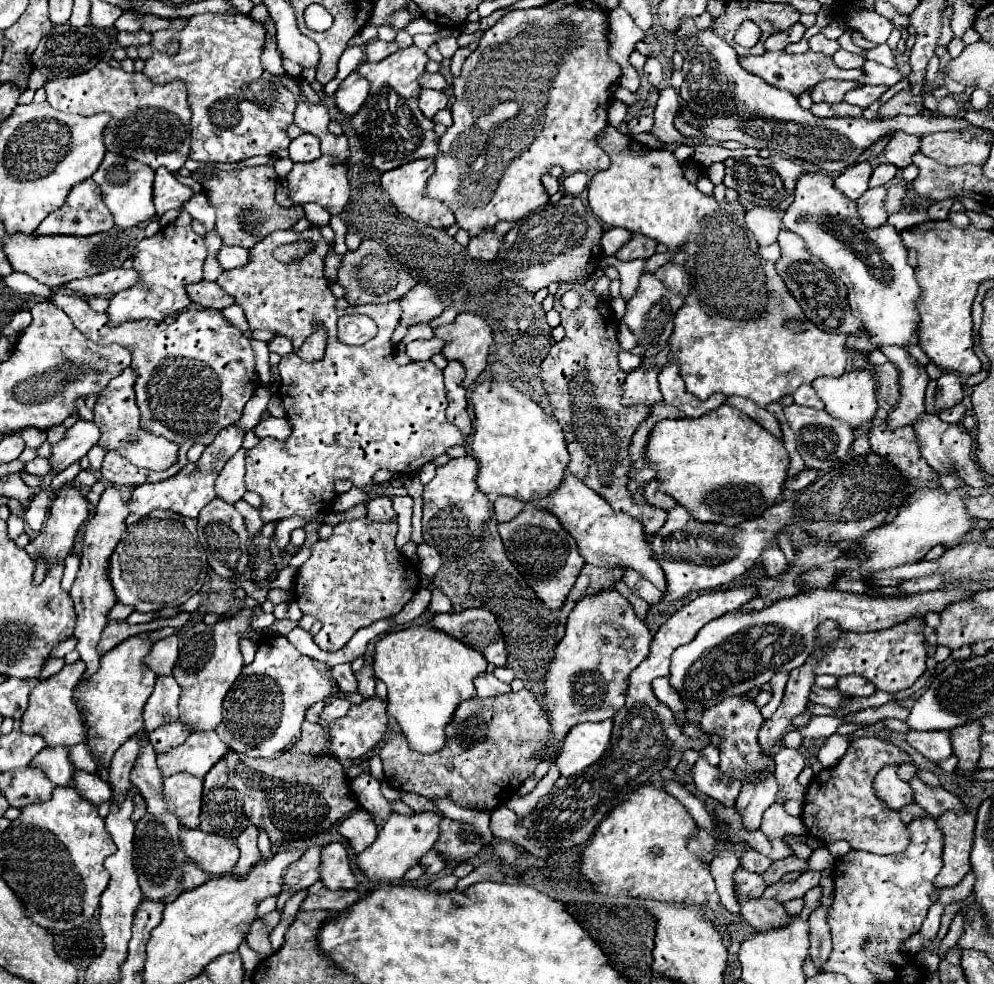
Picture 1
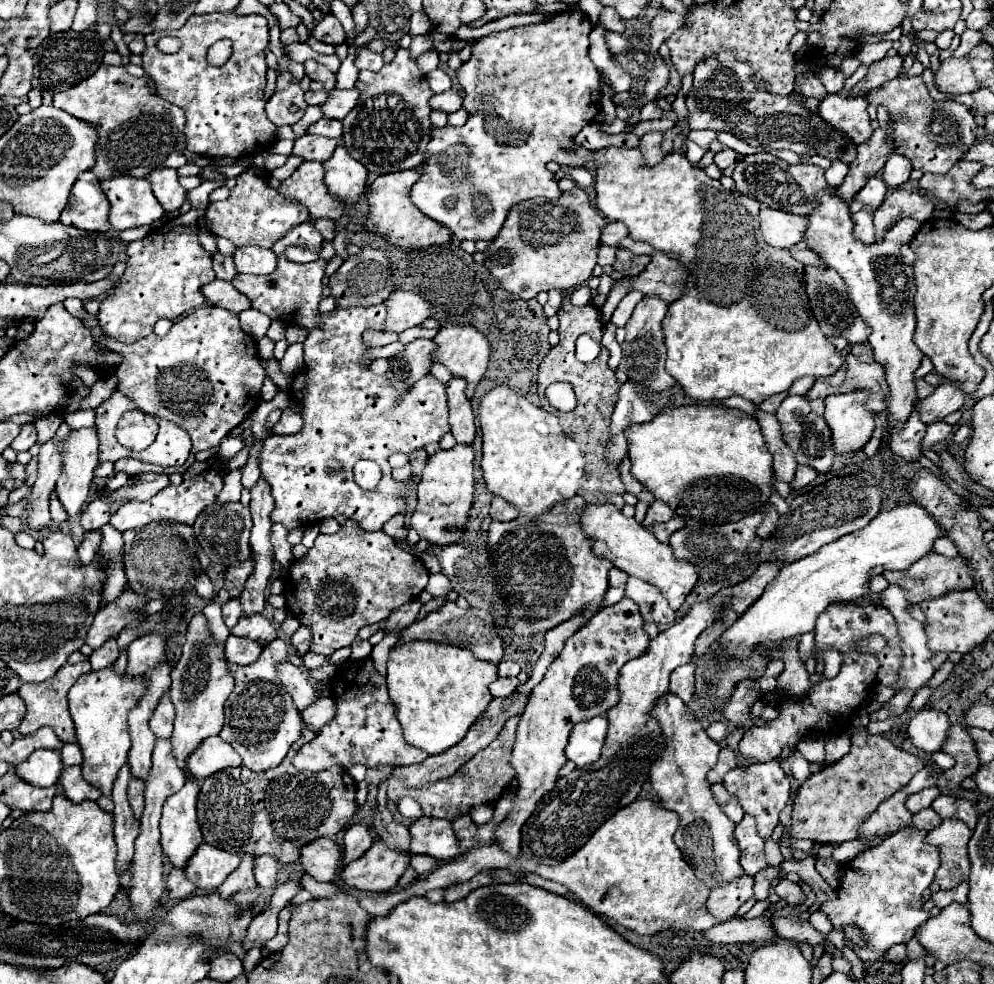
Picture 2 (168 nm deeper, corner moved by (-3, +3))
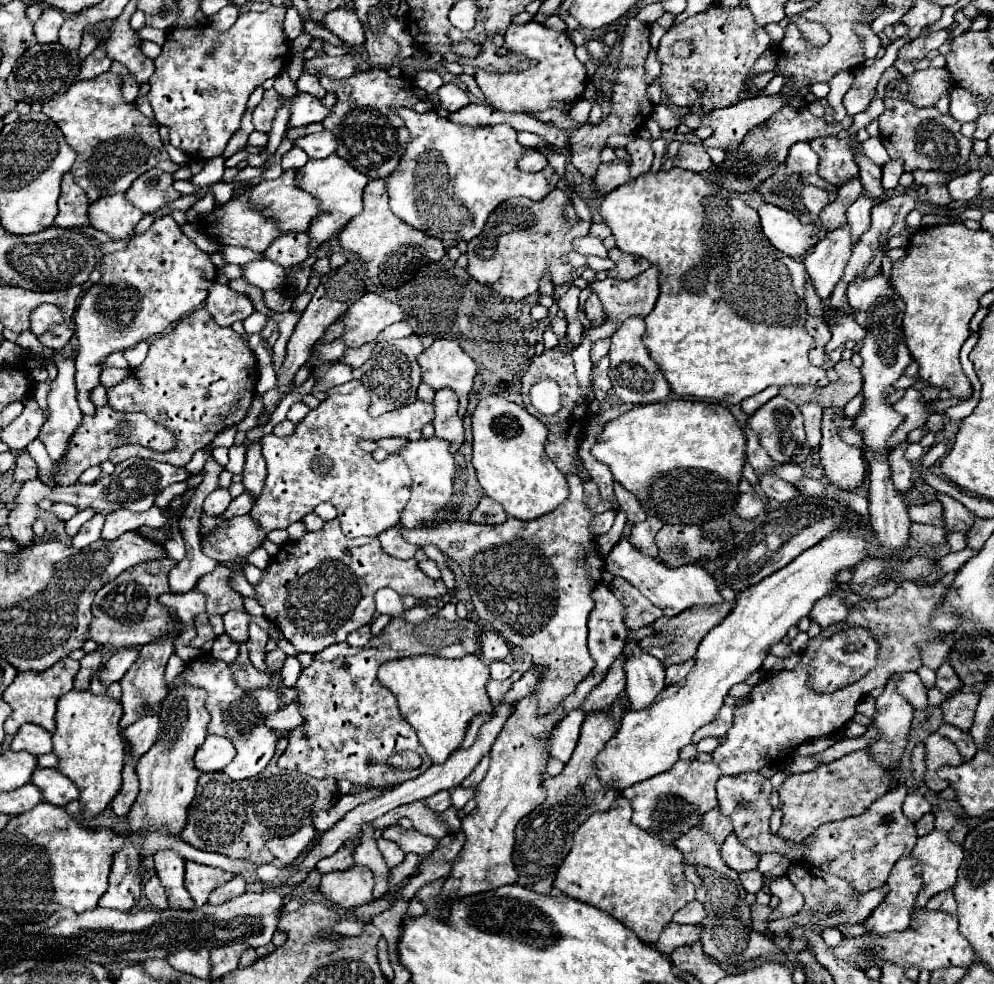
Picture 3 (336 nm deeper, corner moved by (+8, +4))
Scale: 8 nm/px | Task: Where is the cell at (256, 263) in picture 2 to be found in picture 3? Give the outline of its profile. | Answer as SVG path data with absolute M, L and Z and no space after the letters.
M267 257L263 259L255 259L255 261L249 261L245 265L241 265L243 269L243 277L263 289L263 291L271 291L271 289L277 289L285 277L285 269L273 261L269 261Z

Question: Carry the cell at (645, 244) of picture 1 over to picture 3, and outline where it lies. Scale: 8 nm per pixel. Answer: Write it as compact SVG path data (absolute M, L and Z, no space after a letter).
M617 247L609 251L609 259L615 263L615 267L607 271L607 275L613 279L633 279L633 277L641 275L651 265L647 259L623 253Z

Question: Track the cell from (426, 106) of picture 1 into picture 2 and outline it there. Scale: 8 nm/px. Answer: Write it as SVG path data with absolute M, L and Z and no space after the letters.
M450 88L444 94L434 94L430 100L432 110L444 110L444 112L456 112L462 108L462 96L454 88Z

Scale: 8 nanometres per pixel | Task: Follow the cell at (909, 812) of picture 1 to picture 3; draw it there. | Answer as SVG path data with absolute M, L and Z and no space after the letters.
M931 813L923 815L923 817L915 823L915 831L917 831L919 837L925 835L925 833L931 833L933 829L935 829L935 823L933 823L933 815L931 815Z

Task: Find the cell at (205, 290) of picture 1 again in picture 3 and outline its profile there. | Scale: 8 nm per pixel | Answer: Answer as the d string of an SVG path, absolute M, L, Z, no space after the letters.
M215 281L213 287L209 287L205 307L221 327L231 327L235 321L241 321L253 313L253 303L247 295L235 293L219 281Z

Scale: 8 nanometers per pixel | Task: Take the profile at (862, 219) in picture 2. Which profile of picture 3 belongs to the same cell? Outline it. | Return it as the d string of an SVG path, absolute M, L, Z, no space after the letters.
M849 223L827 233L811 251L807 251L803 263L807 273L815 285L815 291L821 299L827 299L835 285L839 283L851 255L853 239L849 231Z

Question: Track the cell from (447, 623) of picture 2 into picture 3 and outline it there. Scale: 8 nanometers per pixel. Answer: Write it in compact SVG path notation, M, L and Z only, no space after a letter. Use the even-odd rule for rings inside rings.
M447 603L439 613L431 615L417 605L407 609L399 619L391 619L379 637L373 637L365 647L335 643L317 653L309 667L303 667L297 681L305 723L289 731L289 745L281 755L281 769L297 769L305 775L323 779L349 779L355 785L387 787L415 779L427 771L433 761L419 745L413 727L401 717L395 696L377 681L381 663L411 655L439 655L461 659L481 651L481 627L471 619L459 619L453 603ZM401 751L415 751L423 757L417 769L395 769L387 761Z

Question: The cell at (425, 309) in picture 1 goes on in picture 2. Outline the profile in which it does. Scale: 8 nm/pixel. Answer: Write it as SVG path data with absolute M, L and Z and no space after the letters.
M396 290L386 300L384 306L388 308L384 328L386 332L404 332L406 328L422 324L426 318L430 318L430 306L428 302L416 294L416 292L404 292Z

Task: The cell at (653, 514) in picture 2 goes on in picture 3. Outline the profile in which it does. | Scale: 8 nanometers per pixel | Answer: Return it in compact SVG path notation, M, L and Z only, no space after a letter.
M647 517L645 521L635 523L633 529L631 529L631 543L637 549L641 549L643 553L647 553L651 557L657 557L659 549L655 545L655 535L661 529L661 525L663 525L663 521L657 519L657 517Z

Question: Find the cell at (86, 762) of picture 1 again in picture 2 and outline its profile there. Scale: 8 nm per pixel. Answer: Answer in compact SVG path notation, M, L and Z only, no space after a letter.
M64 744L62 752L60 752L64 766L72 766L72 764L82 764L82 752L78 744Z

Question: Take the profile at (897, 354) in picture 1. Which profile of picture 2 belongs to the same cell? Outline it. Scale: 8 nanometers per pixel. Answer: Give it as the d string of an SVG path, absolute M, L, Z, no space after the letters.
M914 410L902 430L890 430L890 448L906 462L914 462L922 454L920 444L924 434L926 434L926 424L920 422L918 412Z

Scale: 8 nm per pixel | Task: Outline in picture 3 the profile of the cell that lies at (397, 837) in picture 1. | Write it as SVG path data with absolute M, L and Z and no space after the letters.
M353 865L347 871L331 871L325 873L321 879L321 893L327 897L327 901L331 903L339 903L341 907L357 907L357 905L365 905L373 901L373 887L375 887L375 879L373 879L373 871L363 867L363 865Z

